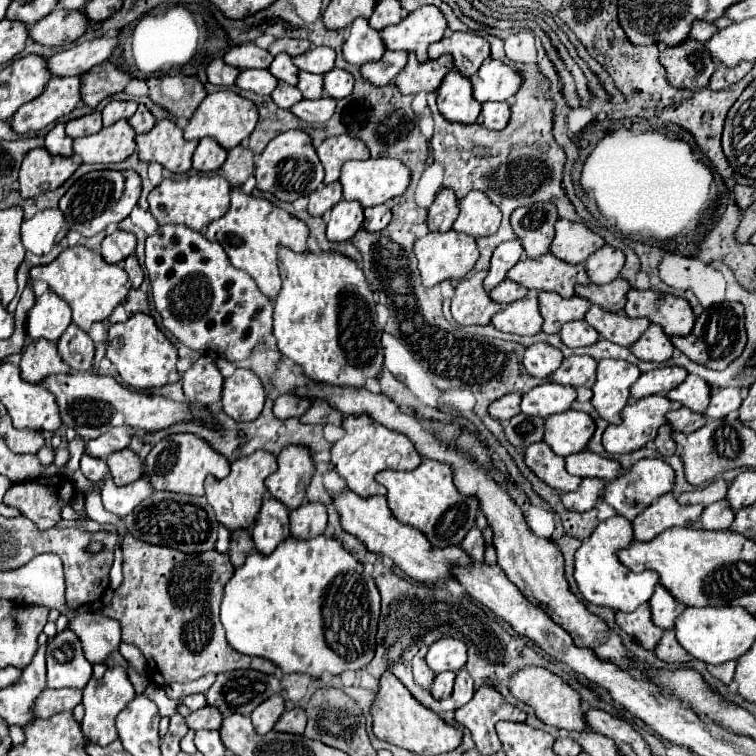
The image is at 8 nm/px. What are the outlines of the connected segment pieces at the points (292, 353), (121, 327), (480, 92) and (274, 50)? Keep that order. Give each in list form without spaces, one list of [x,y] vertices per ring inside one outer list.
[[[280,248],[280,270],[282,270],[282,290],[278,292],[276,300],[274,300],[274,336],[278,340],[278,350],[282,352],[282,356],[294,360],[296,364],[300,364],[304,368],[304,374],[312,380],[318,380],[318,382],[324,382],[324,384],[338,384],[338,386],[364,386],[364,380],[366,378],[374,378],[378,376],[380,368],[382,368],[382,344],[380,344],[380,336],[382,336],[382,330],[380,330],[380,324],[378,324],[378,316],[376,316],[376,302],[374,302],[374,294],[370,290],[370,284],[362,272],[362,268],[348,256],[340,254],[340,252],[294,252],[290,248]]]
[[[138,312],[138,314],[132,314],[126,322],[112,324],[108,328],[106,358],[116,366],[124,384],[128,384],[132,390],[160,388],[160,386],[180,380],[180,374],[176,370],[176,360],[178,360],[176,348],[164,336],[164,332],[158,330],[158,326],[150,314]]]
[[[488,58],[480,70],[472,76],[472,84],[474,84],[474,98],[478,102],[488,102],[488,100],[496,100],[496,102],[504,102],[510,100],[518,88],[522,86],[522,76],[520,72],[516,72],[514,68],[510,68],[508,64]]]
[[[280,38],[280,40],[274,40],[270,46],[268,46],[268,52],[270,54],[280,54],[280,52],[286,52],[290,56],[298,56],[298,54],[304,54],[306,50],[310,48],[310,42],[308,40],[294,40],[294,38]]]

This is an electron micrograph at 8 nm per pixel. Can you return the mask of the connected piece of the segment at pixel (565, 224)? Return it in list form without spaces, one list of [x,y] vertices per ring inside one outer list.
[[[558,220],[556,222],[556,238],[552,242],[550,252],[570,264],[582,264],[586,258],[604,246],[604,238],[588,230],[580,222]]]

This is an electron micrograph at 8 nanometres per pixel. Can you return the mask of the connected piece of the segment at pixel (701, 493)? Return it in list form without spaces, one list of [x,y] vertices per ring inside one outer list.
[[[714,480],[710,484],[706,484],[704,488],[700,490],[692,490],[692,492],[686,492],[678,498],[680,504],[704,504],[704,506],[710,506],[718,500],[722,500],[726,496],[726,486],[728,482],[726,480]]]

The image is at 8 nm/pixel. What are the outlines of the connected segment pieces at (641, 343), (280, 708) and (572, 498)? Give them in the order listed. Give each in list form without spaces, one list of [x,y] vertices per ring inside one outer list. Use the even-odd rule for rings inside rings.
[[[650,324],[650,328],[638,338],[638,342],[630,348],[638,360],[650,360],[650,362],[666,362],[672,358],[672,342],[670,338],[658,328],[658,324]]]
[[[280,694],[270,696],[268,700],[264,700],[264,702],[250,714],[256,732],[258,732],[258,734],[268,734],[268,732],[274,728],[274,724],[278,722],[278,718],[282,716],[282,712],[284,712],[284,698],[282,698]]]
[[[584,478],[578,490],[562,494],[564,506],[568,510],[576,510],[576,512],[588,512],[588,510],[592,510],[602,500],[602,484],[604,482],[606,480]]]

